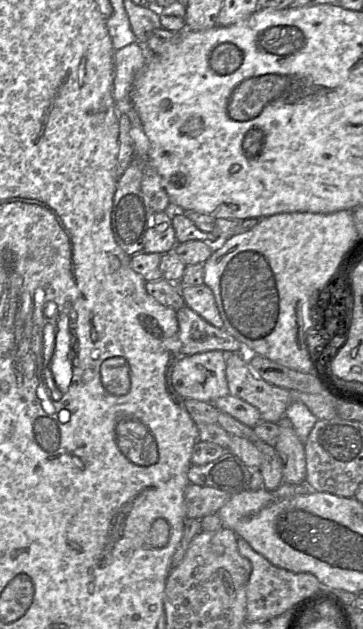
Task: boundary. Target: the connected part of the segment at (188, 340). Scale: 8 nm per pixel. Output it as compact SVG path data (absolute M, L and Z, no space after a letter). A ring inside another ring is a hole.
M187 306L176 311L181 355L208 351L246 352L243 345L223 328L214 327Z

